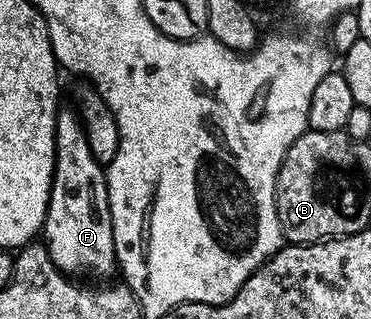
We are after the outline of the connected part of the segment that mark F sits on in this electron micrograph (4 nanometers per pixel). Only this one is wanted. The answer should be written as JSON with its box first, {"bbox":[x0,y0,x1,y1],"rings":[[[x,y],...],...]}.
{"bbox":[41,107,116,277],"rings":[[[71,107],[60,108],[55,117],[55,166],[41,237],[47,254],[62,273],[107,277],[111,272],[116,272],[107,174],[93,155],[89,141],[85,139],[83,123]]]}

